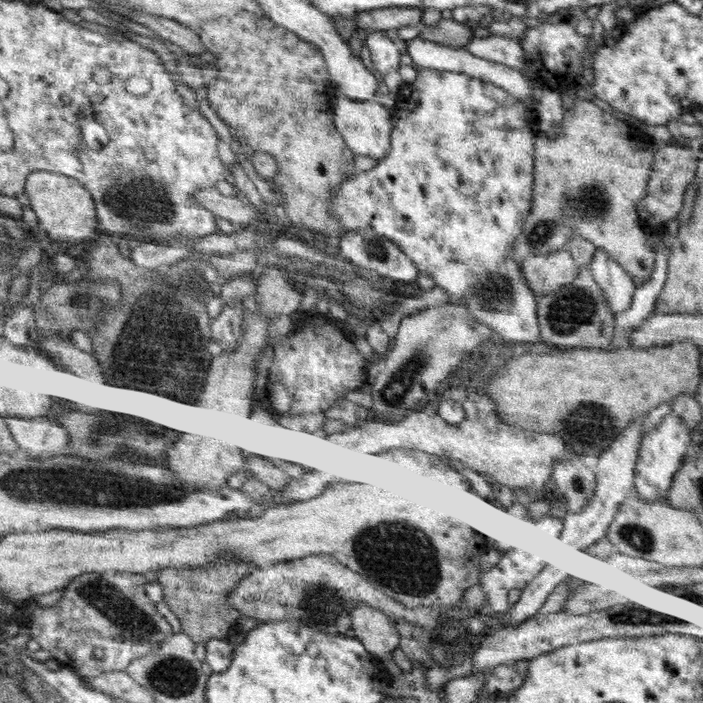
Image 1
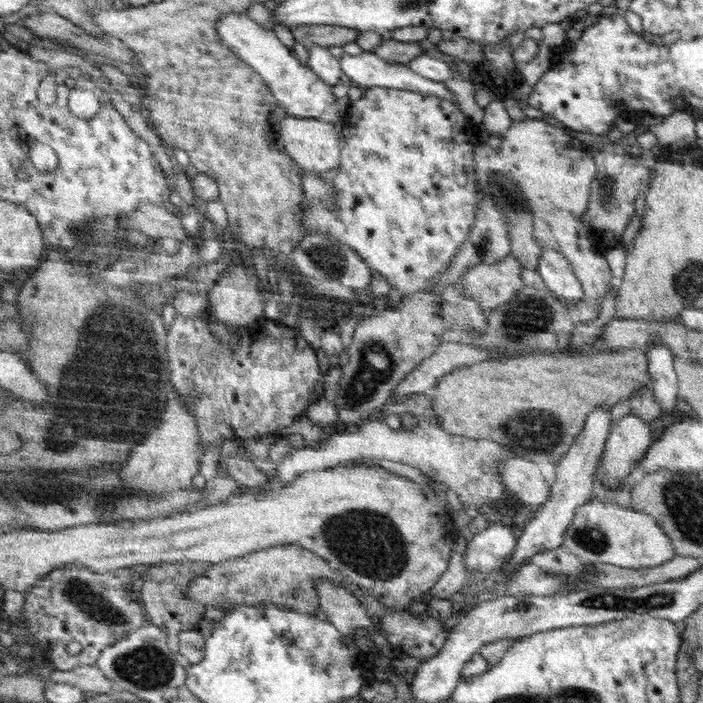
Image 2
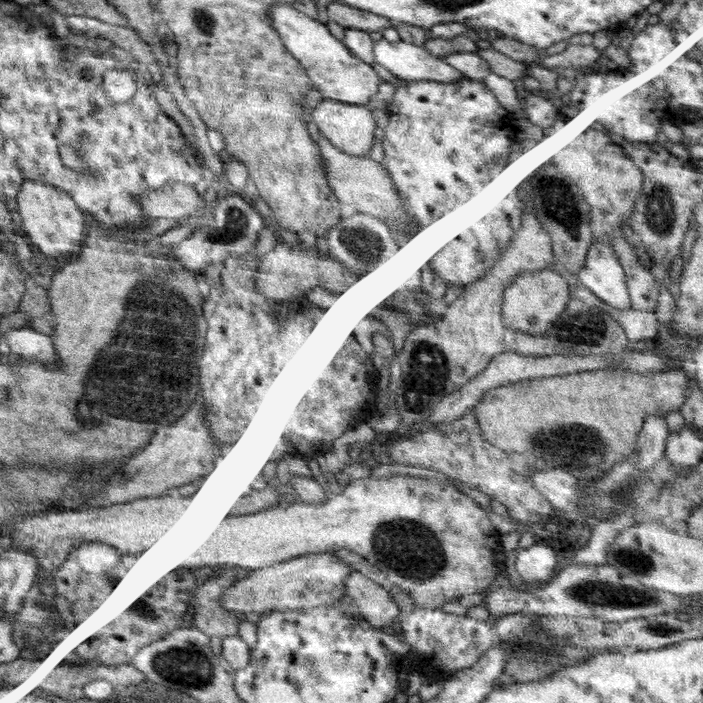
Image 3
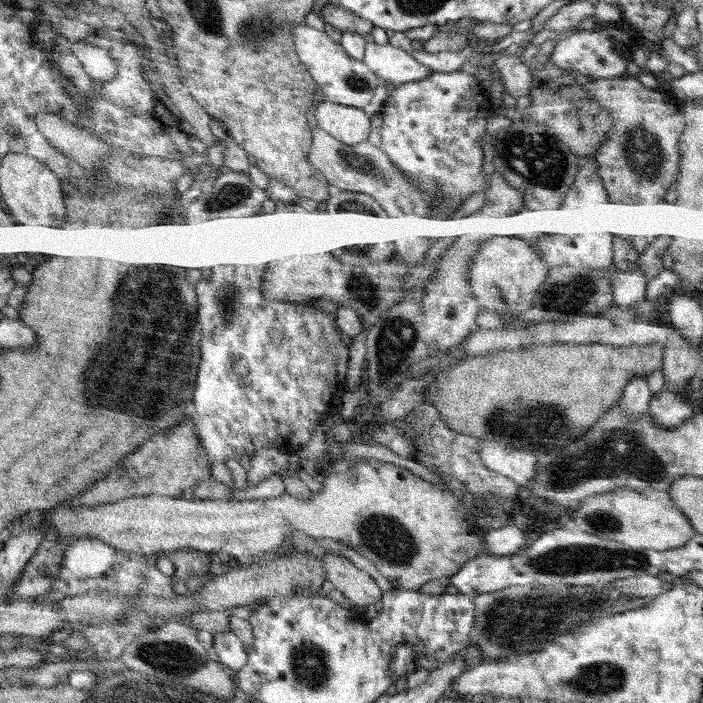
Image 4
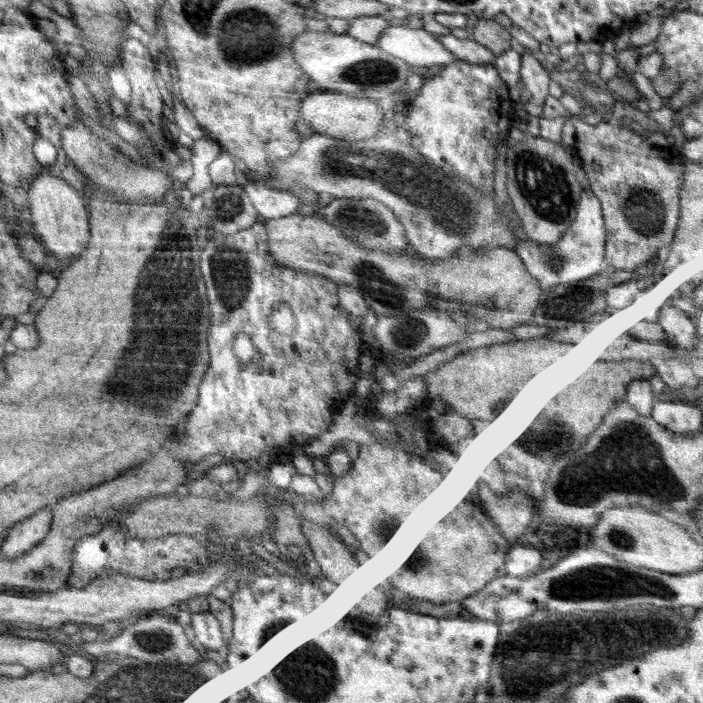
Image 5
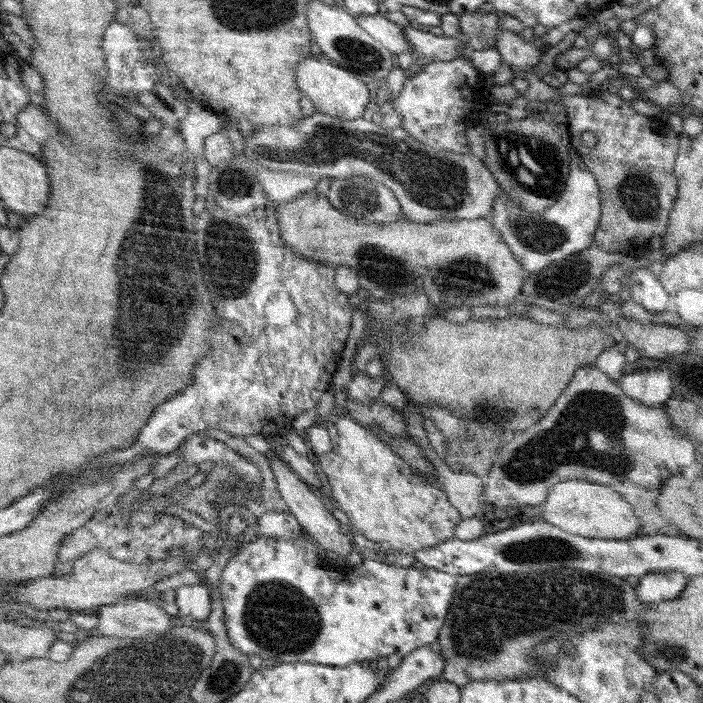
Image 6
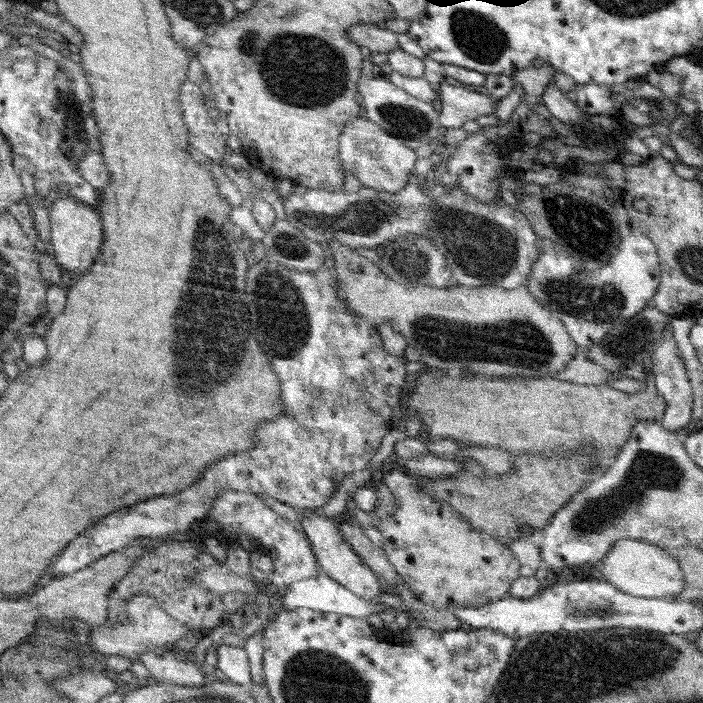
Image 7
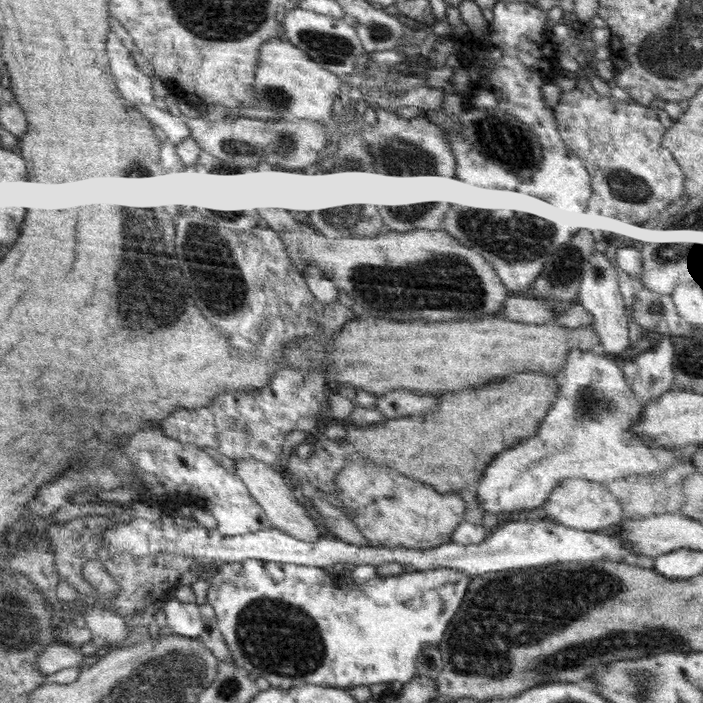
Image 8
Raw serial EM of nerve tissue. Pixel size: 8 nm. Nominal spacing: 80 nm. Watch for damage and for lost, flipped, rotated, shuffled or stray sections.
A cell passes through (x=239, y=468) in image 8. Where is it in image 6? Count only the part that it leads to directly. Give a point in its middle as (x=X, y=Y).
(x=317, y=521)

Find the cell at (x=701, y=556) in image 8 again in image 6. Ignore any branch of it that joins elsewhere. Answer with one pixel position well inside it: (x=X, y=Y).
(x=660, y=586)

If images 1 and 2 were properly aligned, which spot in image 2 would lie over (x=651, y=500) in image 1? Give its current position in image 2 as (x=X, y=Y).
(x=611, y=505)

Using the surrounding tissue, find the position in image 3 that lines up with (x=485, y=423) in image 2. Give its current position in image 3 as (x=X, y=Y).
(x=538, y=440)

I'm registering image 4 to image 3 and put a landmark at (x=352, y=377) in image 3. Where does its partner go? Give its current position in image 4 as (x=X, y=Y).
(x=322, y=362)

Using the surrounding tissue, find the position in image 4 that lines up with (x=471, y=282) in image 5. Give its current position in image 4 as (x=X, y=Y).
(x=461, y=270)

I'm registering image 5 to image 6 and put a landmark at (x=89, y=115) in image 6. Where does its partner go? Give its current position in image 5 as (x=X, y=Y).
(x=117, y=132)

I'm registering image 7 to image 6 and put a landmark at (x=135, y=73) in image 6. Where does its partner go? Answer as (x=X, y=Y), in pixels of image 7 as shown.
(x=199, y=130)

